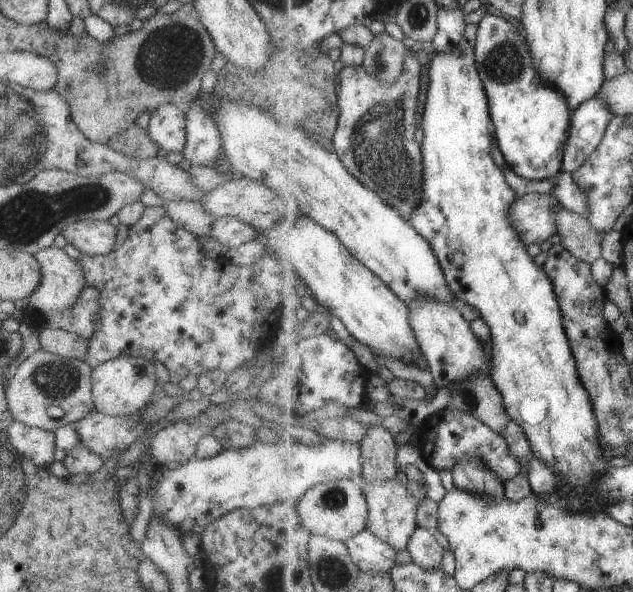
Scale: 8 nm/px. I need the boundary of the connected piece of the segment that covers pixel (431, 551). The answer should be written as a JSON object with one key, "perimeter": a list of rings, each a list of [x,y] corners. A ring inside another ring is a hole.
{"perimeter":[[[418,526],[416,532],[408,542],[409,554],[412,560],[424,570],[438,570],[442,568],[444,548],[434,538],[434,530]]]}

